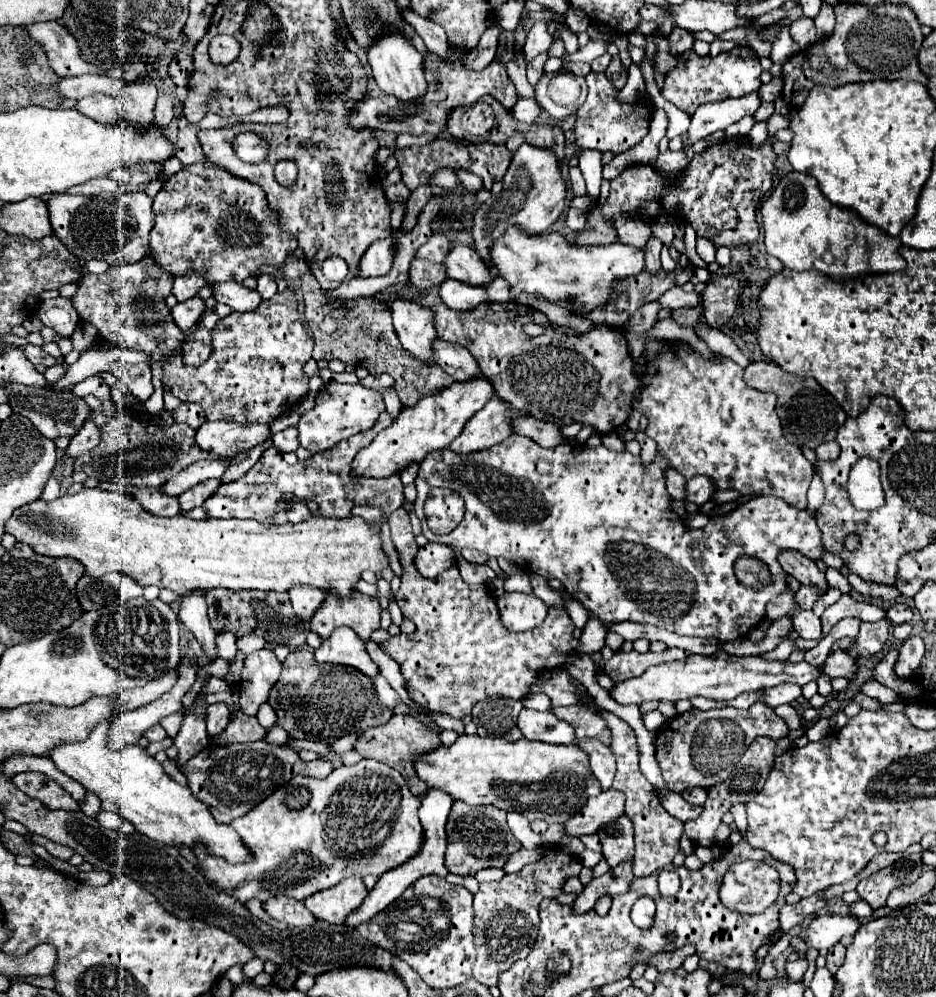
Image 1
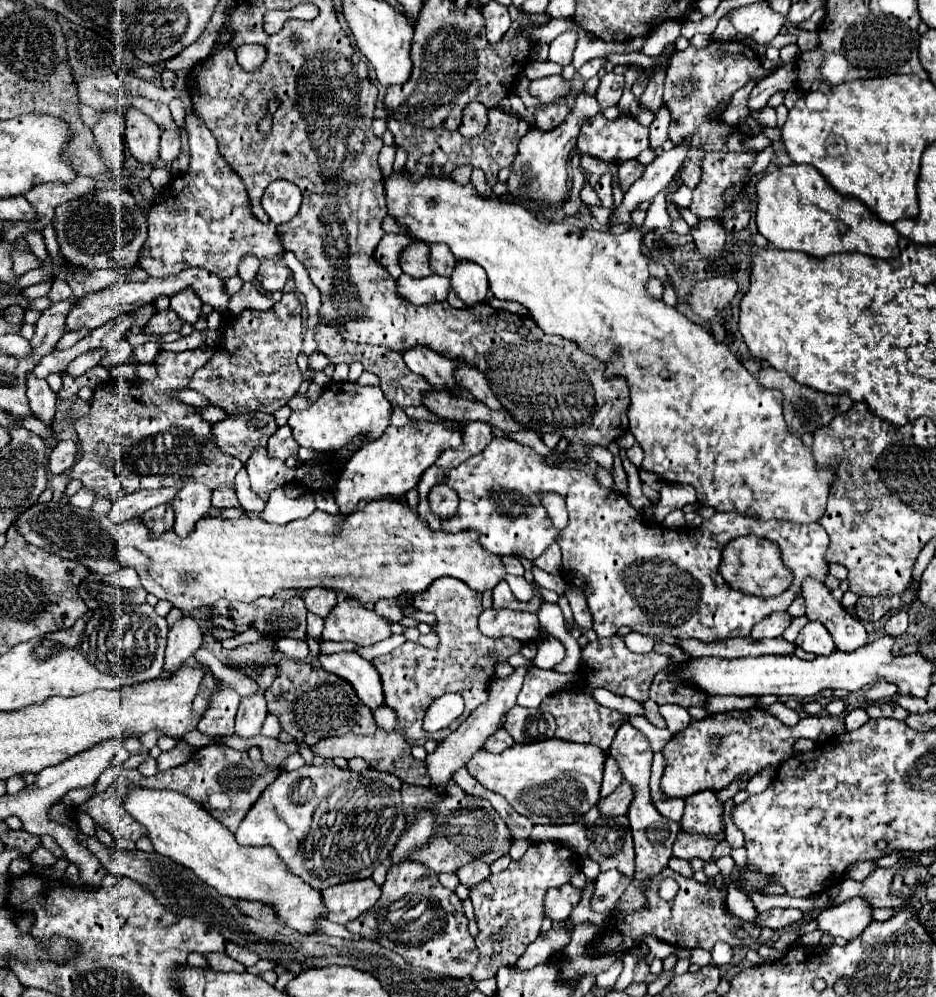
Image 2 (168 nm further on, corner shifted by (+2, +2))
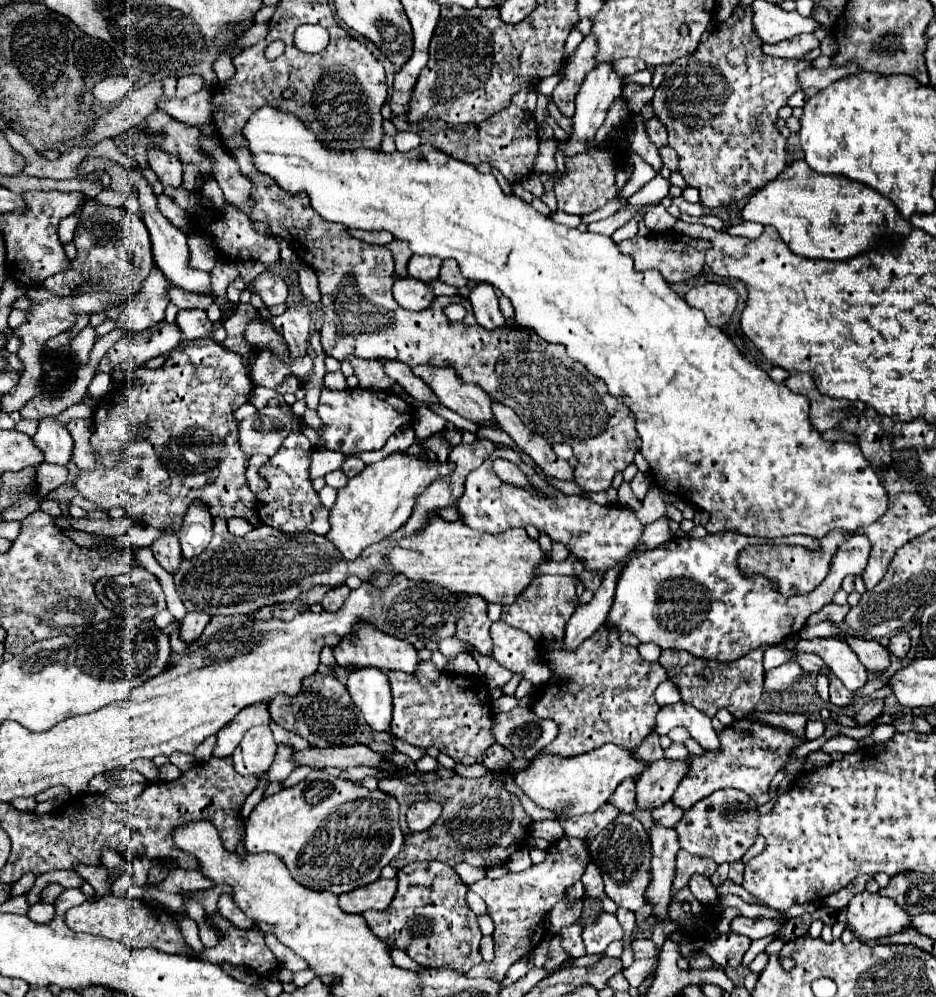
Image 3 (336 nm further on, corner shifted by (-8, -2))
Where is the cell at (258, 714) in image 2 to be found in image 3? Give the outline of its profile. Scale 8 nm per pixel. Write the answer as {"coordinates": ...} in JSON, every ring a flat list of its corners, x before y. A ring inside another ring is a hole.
{"coordinates":[[262,725,262,727,252,727,242,743,236,747,232,761,234,761,234,769,240,775,254,775,260,777,260,773,268,771,268,767,272,765,272,759,276,755,276,741,272,737,270,727]]}

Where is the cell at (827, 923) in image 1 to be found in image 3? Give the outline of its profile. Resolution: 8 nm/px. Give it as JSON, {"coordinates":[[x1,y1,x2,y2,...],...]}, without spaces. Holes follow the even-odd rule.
{"coordinates":[[862,891,848,903,848,923,852,929,870,941,912,929,910,915,890,897]]}

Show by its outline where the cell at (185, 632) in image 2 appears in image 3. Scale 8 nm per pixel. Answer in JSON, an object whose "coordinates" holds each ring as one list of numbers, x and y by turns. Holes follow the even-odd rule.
{"coordinates":[[186,613,186,617,182,619,180,625,180,635,186,643,192,643,194,639,198,639,198,635,204,631,204,627,208,625,212,617,206,613]]}

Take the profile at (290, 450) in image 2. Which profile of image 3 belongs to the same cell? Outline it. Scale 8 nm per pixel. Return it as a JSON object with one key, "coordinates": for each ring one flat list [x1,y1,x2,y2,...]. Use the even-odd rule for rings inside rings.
{"coordinates":[[290,433,280,451,260,467,258,473,268,483,268,487,256,495,256,511,266,525,284,533,310,531,316,535,326,535,330,531,328,509,322,505,318,493,314,491,308,473,312,451,312,443,302,433]]}

